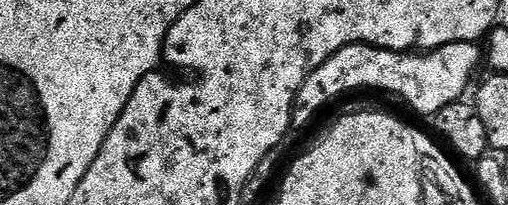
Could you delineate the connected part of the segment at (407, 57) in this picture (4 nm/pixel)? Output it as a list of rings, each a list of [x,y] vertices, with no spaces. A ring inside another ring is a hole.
[[[455,42],[446,44],[437,50],[427,52],[401,52],[398,50],[383,50],[377,46],[354,45],[342,48],[334,52],[326,64],[322,64],[302,84],[302,88],[296,97],[296,103],[292,109],[292,125],[298,131],[304,130],[316,118],[319,110],[324,110],[335,98],[340,98],[343,94],[348,94],[351,90],[381,90],[384,94],[397,94],[410,109],[416,114],[428,114],[434,116],[446,108],[446,104],[454,104],[465,97],[464,94],[473,85],[472,77],[476,74],[476,69],[482,66],[482,50],[474,42]]]

